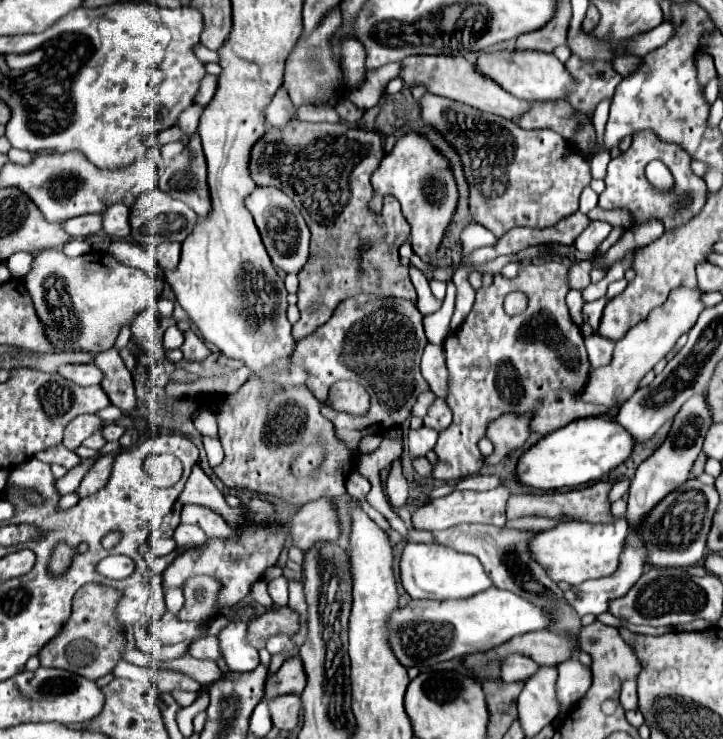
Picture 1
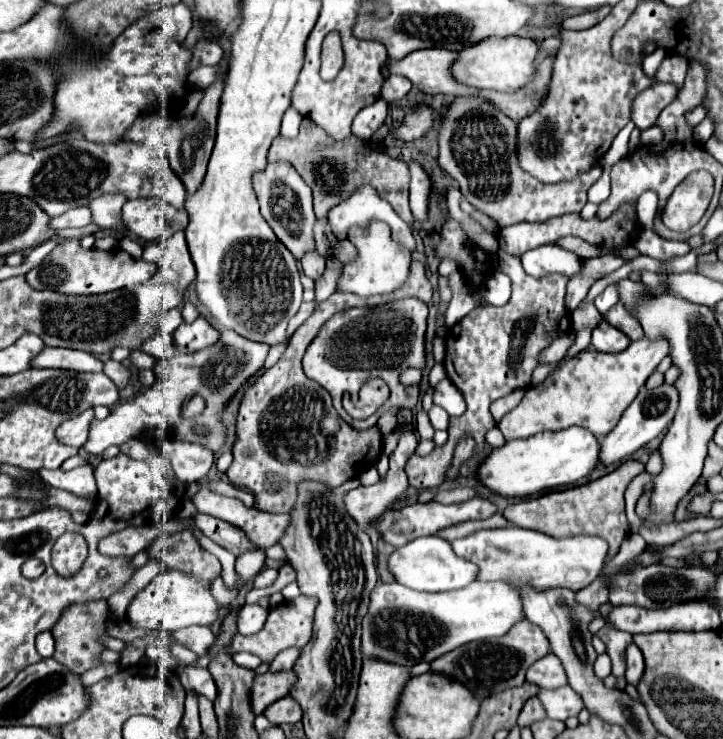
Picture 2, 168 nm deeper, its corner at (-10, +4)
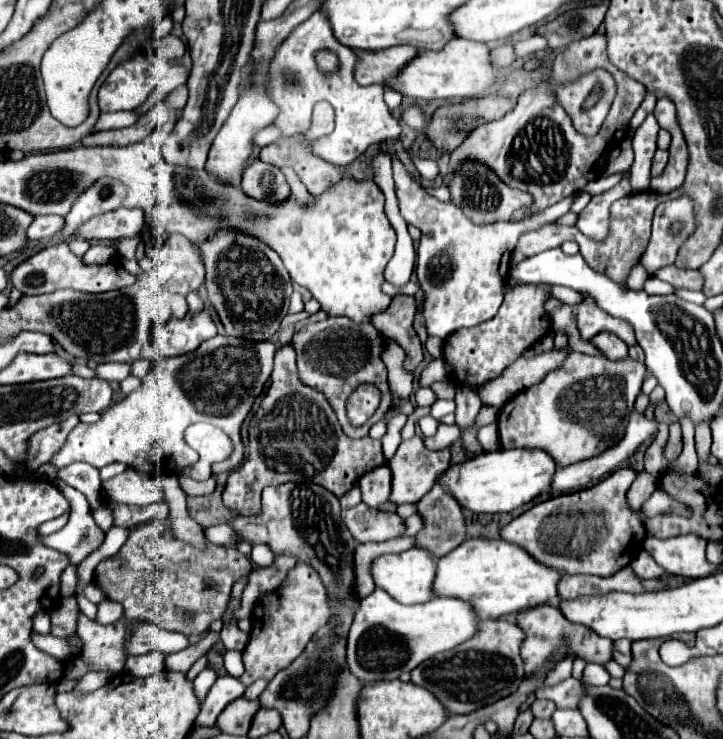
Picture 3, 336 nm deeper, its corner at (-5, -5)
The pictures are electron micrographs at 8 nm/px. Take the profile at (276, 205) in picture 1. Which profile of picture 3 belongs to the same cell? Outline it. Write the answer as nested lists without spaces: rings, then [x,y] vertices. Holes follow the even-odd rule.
[[[255,160],[245,168],[241,188],[247,196],[271,198],[271,202],[279,202],[291,194],[283,172],[273,164],[265,164],[261,160]]]

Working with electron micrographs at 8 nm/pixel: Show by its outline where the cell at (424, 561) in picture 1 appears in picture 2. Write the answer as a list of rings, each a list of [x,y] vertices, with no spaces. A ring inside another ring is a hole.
[[[436,535],[430,537],[420,537],[408,545],[398,547],[390,559],[388,567],[396,581],[400,585],[406,585],[414,591],[452,591],[452,589],[462,589],[478,579],[478,565],[472,565],[472,561],[466,561],[458,557],[452,551],[452,545]]]

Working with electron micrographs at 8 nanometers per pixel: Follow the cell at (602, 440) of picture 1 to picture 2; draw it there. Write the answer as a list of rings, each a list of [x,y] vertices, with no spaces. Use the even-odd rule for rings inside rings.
[[[568,427],[554,433],[538,433],[524,441],[510,441],[494,449],[478,469],[480,481],[506,497],[526,497],[548,489],[570,487],[588,477],[600,465],[600,441],[584,427]]]

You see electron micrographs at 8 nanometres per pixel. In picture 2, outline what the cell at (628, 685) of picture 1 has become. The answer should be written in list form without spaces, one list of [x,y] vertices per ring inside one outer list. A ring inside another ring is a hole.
[[[634,643],[626,649],[626,665],[628,665],[626,667],[626,683],[636,687],[644,675],[644,659],[642,659],[640,649]]]

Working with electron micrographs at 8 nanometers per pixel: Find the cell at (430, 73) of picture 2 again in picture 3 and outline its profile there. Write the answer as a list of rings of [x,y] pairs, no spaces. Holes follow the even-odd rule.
[[[391,46],[387,50],[353,50],[357,54],[355,80],[361,86],[383,84],[385,78],[397,74],[403,64],[417,56],[413,46]]]

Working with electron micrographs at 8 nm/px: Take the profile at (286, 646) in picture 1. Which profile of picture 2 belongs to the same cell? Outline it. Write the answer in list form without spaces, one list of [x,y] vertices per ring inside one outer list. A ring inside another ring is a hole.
[[[290,647],[286,651],[282,651],[272,663],[270,663],[270,671],[288,671],[294,667],[296,659],[300,657],[300,649],[296,647]]]

